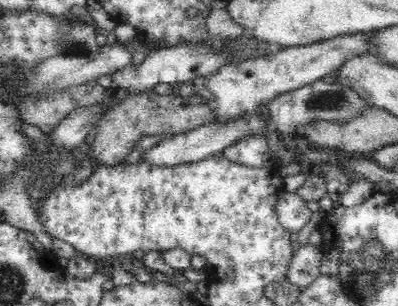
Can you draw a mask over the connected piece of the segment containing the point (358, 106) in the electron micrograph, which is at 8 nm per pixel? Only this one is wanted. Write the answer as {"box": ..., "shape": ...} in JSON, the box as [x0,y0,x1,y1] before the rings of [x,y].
{"box":[269,80,367,135],"shape":[[[323,80],[303,86],[298,90],[280,94],[278,98],[270,101],[269,109],[272,122],[276,124],[279,135],[293,135],[294,130],[307,123],[325,120],[335,123],[347,123],[359,116],[367,108],[367,102],[362,100],[351,88],[338,82],[327,84]]]}

